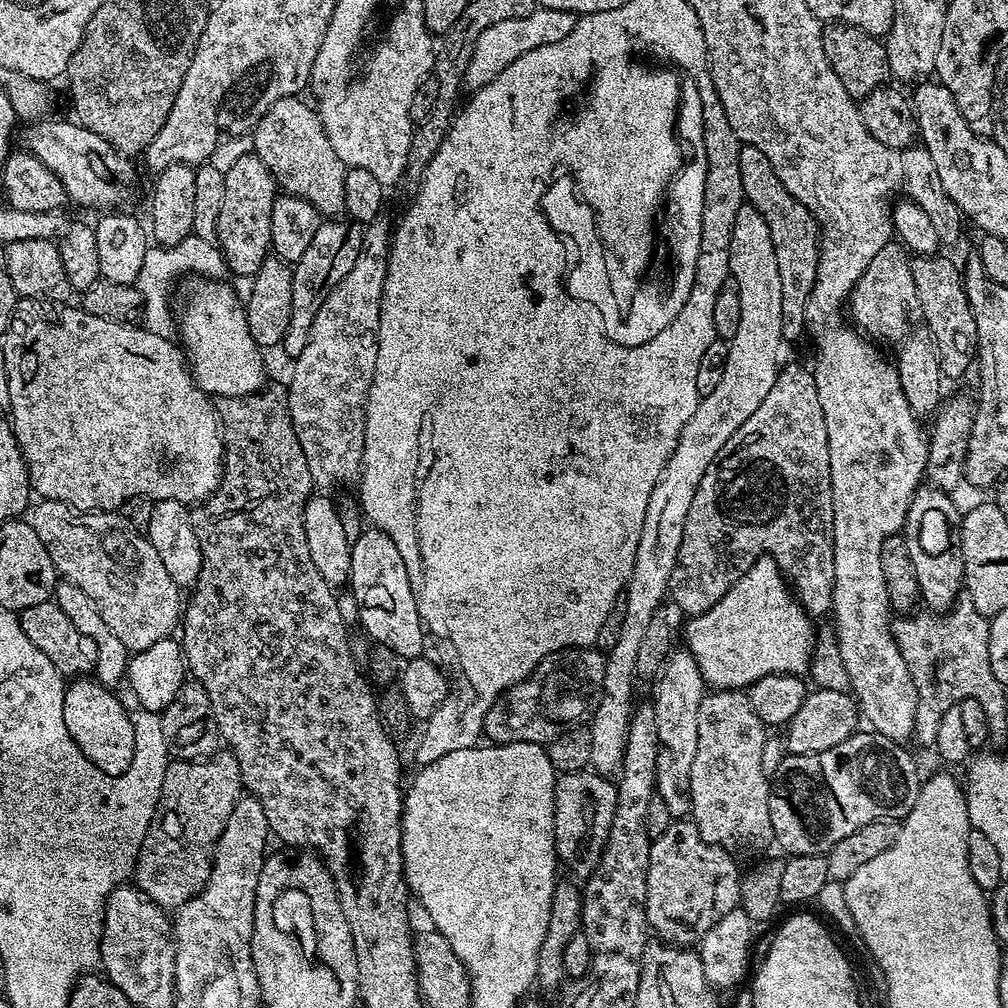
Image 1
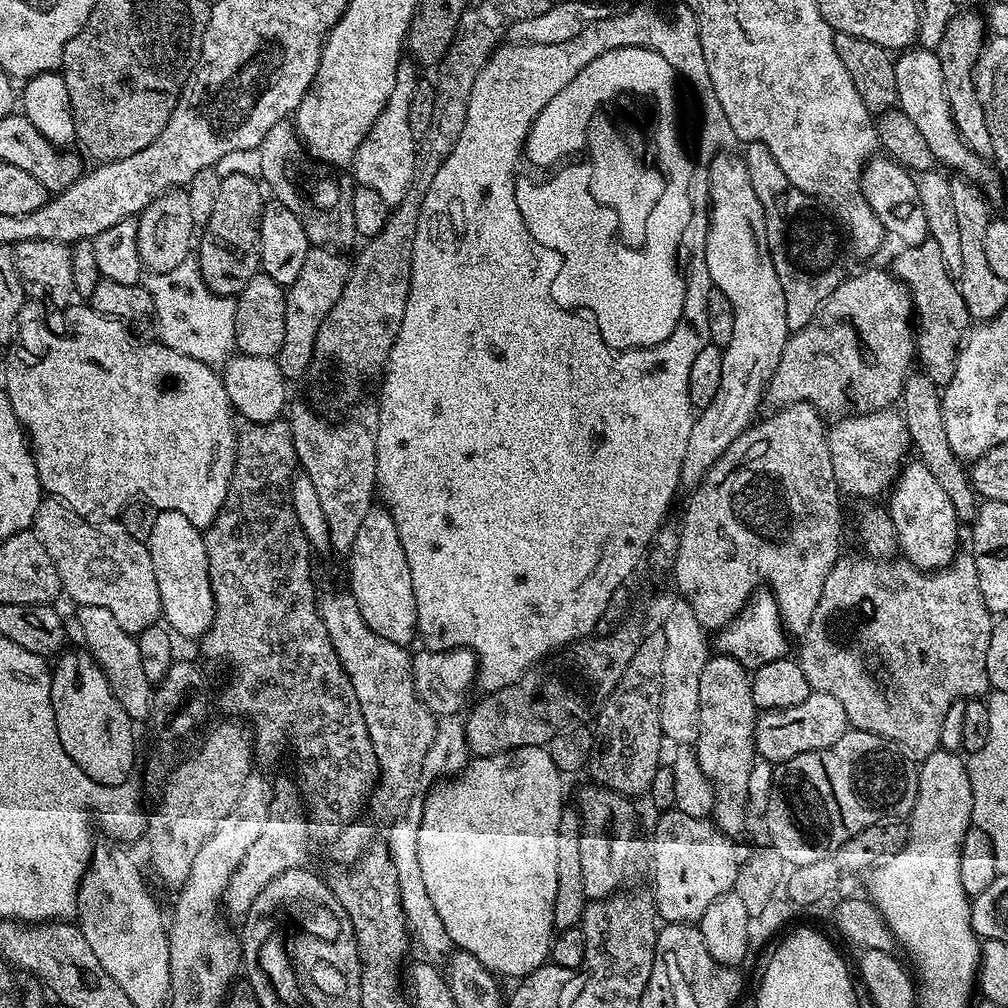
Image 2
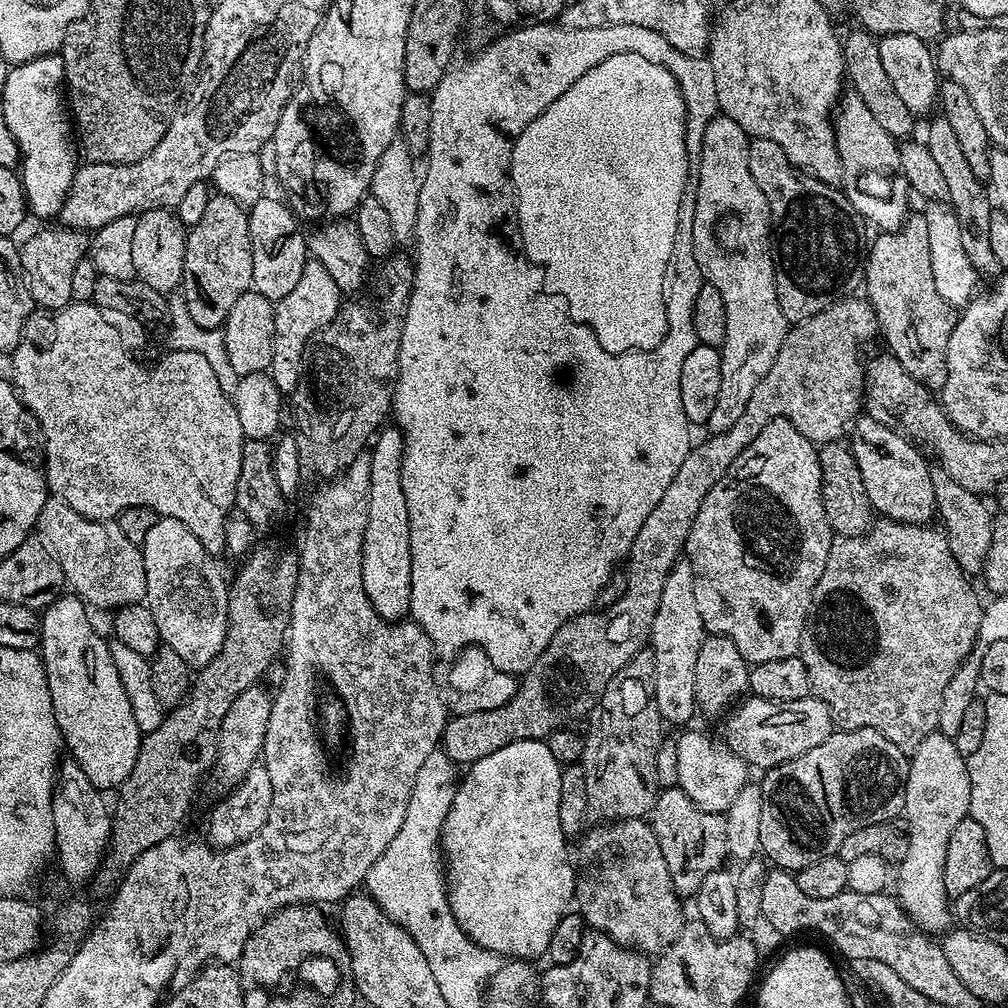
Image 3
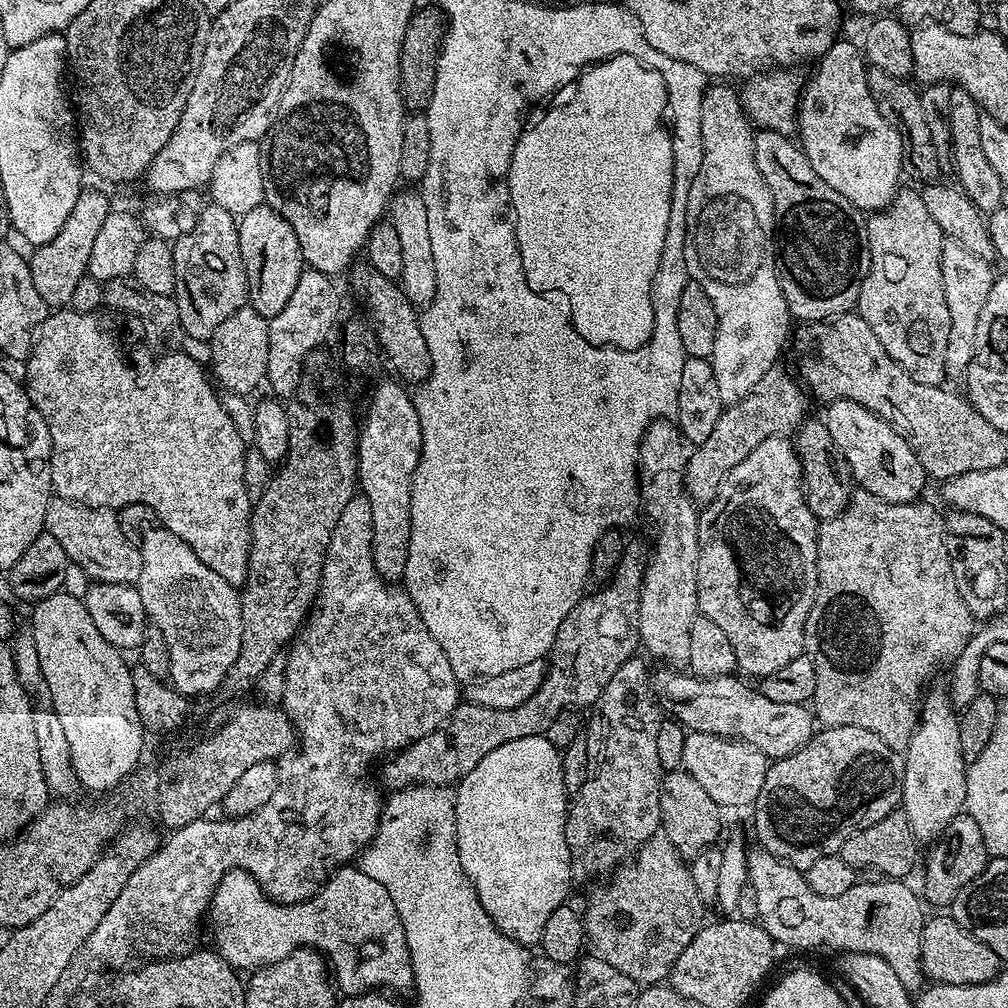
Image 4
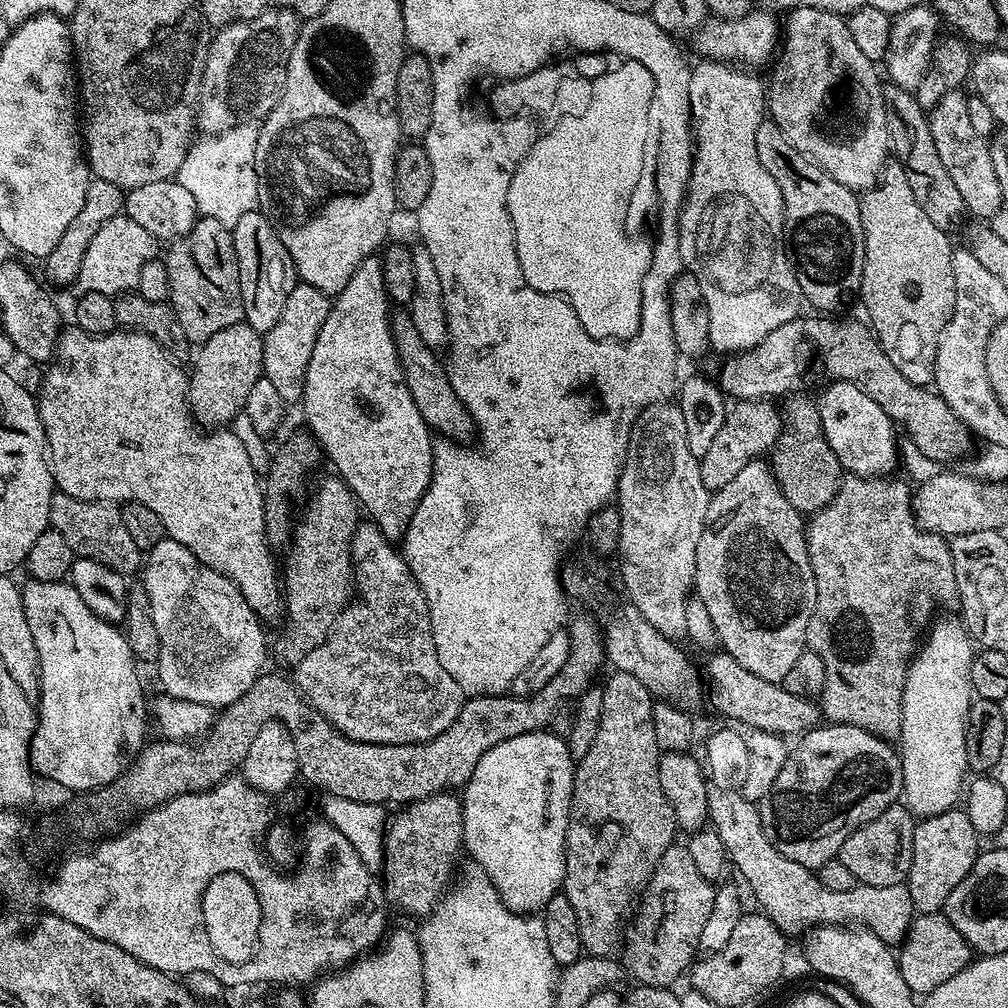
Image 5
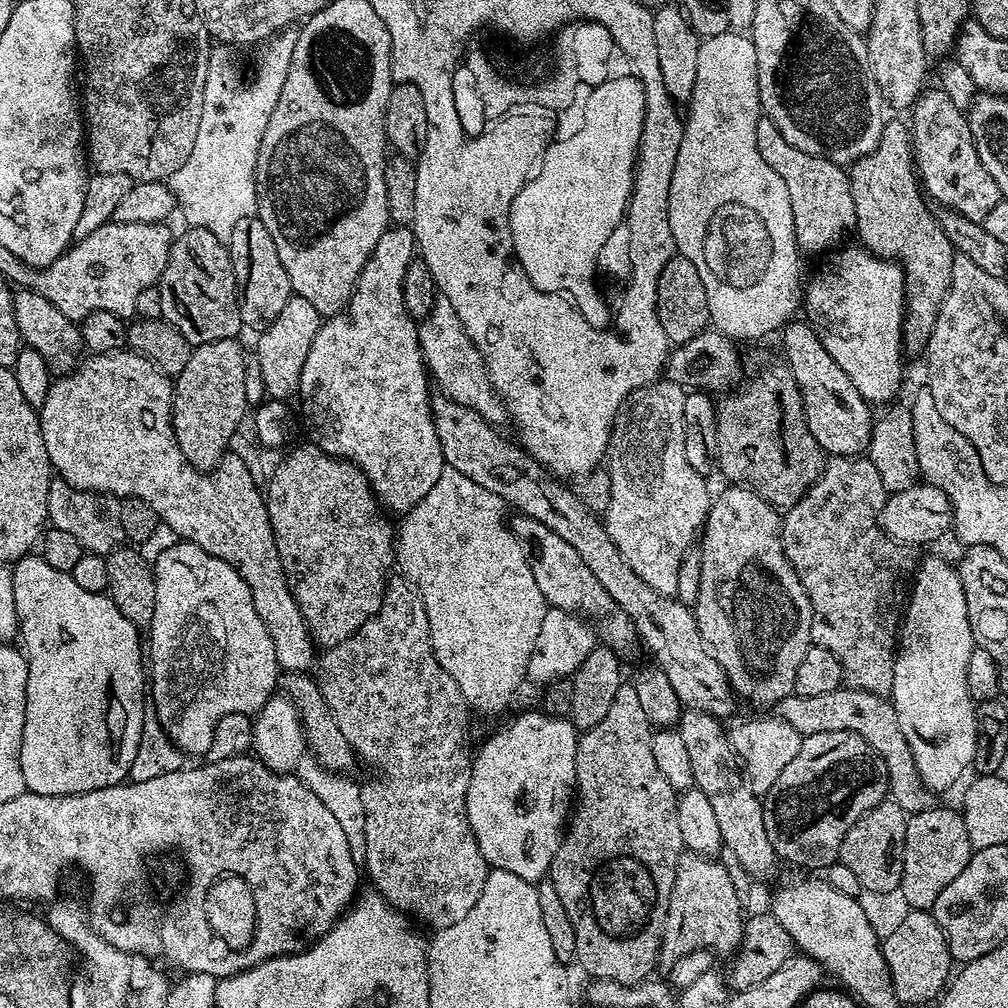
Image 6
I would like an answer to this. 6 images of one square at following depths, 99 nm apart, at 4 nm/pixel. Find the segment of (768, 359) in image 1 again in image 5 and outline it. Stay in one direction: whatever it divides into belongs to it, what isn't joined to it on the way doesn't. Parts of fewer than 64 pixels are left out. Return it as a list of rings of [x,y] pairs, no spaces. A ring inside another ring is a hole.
[[[705,60],[699,61],[700,65],[695,65],[690,74],[690,128],[694,133],[694,155],[692,157],[692,167],[688,178],[688,186],[684,193],[684,202],[680,210],[680,258],[683,267],[687,271],[694,274],[694,278],[698,278],[698,282],[702,286],[702,294],[706,298],[706,310],[710,310],[710,338],[709,345],[713,349],[724,352],[723,354],[735,354],[744,352],[747,348],[752,348],[762,338],[766,338],[766,334],[770,334],[770,330],[778,330],[778,326],[782,326],[782,322],[790,322],[795,316],[801,315],[802,297],[800,287],[796,281],[796,270],[793,261],[790,259],[789,253],[786,251],[785,245],[776,241],[777,234],[783,233],[784,230],[784,203],[782,202],[782,190],[778,186],[778,182],[774,182],[774,178],[770,174],[770,170],[766,170],[766,166],[762,166],[762,162],[758,162],[758,146],[754,146],[754,134],[758,130],[760,123],[766,119],[766,88],[751,71],[745,70],[743,67],[735,64],[729,64],[723,60]]]

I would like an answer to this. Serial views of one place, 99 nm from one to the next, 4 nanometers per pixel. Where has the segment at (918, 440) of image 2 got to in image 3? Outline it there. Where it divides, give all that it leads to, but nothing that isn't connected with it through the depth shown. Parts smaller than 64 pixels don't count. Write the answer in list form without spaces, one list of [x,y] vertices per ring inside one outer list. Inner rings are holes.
[[[930,467],[930,482],[934,482],[938,520],[941,520],[939,523],[942,525],[944,537],[948,539],[958,566],[962,566],[962,570],[969,574],[983,573],[992,541],[994,512],[980,501],[983,499],[977,493],[966,490],[966,486],[958,486],[958,482],[954,482],[954,478],[950,478],[944,468]]]

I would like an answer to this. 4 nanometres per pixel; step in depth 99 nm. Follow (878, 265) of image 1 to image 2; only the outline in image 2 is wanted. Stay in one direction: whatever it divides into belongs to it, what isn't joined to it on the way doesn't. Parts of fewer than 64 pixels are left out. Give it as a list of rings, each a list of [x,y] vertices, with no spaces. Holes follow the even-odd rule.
[[[868,268],[857,276],[845,278],[822,302],[822,306],[818,306],[814,318],[810,318],[802,330],[789,335],[782,358],[778,358],[778,366],[768,383],[766,400],[772,406],[812,404],[817,412],[828,418],[843,417],[849,410],[862,414],[878,412],[899,401],[910,375],[908,367],[914,364],[915,356],[916,333],[911,294],[891,271]]]

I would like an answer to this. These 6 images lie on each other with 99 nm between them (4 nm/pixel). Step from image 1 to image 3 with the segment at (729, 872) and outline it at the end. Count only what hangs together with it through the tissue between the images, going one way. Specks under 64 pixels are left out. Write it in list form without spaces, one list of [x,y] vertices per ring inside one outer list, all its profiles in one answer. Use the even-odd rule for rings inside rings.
[[[680,787],[665,788],[657,795],[650,813],[650,823],[654,834],[660,839],[662,858],[666,858],[666,866],[670,870],[676,887],[676,895],[681,898],[695,897],[698,886],[702,886],[702,880],[706,878],[706,874],[718,870],[725,863],[724,859],[729,859],[725,817],[718,813],[706,813],[705,810],[700,810]]]

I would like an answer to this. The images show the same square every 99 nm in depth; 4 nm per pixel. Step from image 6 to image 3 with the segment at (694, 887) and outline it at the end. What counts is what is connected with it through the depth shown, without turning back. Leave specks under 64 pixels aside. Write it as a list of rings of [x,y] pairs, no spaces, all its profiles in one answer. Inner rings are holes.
[[[644,818],[613,820],[599,826],[601,828],[592,828],[585,834],[584,845],[580,848],[580,860],[578,856],[574,904],[580,917],[591,931],[606,934],[621,948],[631,948],[645,954],[664,952],[684,929],[686,915],[680,905],[683,904],[681,897],[676,895],[666,858],[662,858],[660,839],[654,834],[651,823]]]

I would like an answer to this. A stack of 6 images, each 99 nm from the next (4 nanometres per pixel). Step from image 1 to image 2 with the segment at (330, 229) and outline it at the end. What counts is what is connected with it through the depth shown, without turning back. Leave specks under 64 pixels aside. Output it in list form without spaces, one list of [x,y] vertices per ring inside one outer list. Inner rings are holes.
[[[313,247],[306,262],[302,262],[302,271],[298,273],[298,278],[294,283],[287,285],[286,335],[282,337],[282,350],[274,358],[285,381],[293,382],[292,380],[298,379],[299,376],[301,379],[312,365],[318,326],[322,326],[326,314],[334,310],[348,281],[350,264],[340,256],[343,255],[331,248]]]

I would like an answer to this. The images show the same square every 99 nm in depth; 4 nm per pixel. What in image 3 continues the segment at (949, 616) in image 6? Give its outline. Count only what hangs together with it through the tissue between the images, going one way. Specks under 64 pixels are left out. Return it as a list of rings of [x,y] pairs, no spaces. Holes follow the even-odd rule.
[[[939,730],[931,732],[911,753],[908,761],[902,815],[908,821],[910,850],[906,850],[906,858],[899,861],[900,873],[894,876],[896,899],[908,912],[910,919],[929,934],[943,933],[949,927],[950,897],[944,885],[946,842],[950,842],[954,826],[958,826],[958,822],[969,815],[969,806],[970,774],[967,759],[958,754],[955,739],[944,736]]]

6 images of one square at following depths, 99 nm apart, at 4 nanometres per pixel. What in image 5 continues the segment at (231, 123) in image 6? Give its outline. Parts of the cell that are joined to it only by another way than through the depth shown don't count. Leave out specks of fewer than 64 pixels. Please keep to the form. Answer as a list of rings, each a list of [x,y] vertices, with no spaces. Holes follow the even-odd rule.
[[[255,123],[235,124],[224,132],[205,135],[188,149],[178,179],[190,194],[194,194],[196,211],[229,226],[238,222],[242,214],[257,211],[258,174],[256,173],[256,147],[260,129]],[[200,140],[200,141],[199,141]]]

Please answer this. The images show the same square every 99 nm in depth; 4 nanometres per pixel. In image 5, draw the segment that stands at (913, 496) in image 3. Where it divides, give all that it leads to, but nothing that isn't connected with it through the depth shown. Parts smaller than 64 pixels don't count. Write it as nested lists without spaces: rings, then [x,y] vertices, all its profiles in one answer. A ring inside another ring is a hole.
[[[833,380],[825,383],[824,393],[818,396],[818,414],[822,418],[822,430],[826,442],[830,442],[830,450],[838,458],[841,469],[855,476],[888,476],[898,468],[897,425],[854,382],[849,380]]]

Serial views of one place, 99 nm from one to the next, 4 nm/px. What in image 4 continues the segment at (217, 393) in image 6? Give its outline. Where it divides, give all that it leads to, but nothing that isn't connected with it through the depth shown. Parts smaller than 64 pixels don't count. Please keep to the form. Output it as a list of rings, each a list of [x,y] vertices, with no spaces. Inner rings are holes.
[[[250,306],[240,308],[212,336],[212,361],[210,372],[215,383],[224,392],[251,394],[259,384],[266,380],[266,362],[270,350],[270,334],[268,320],[262,314],[255,312]]]

